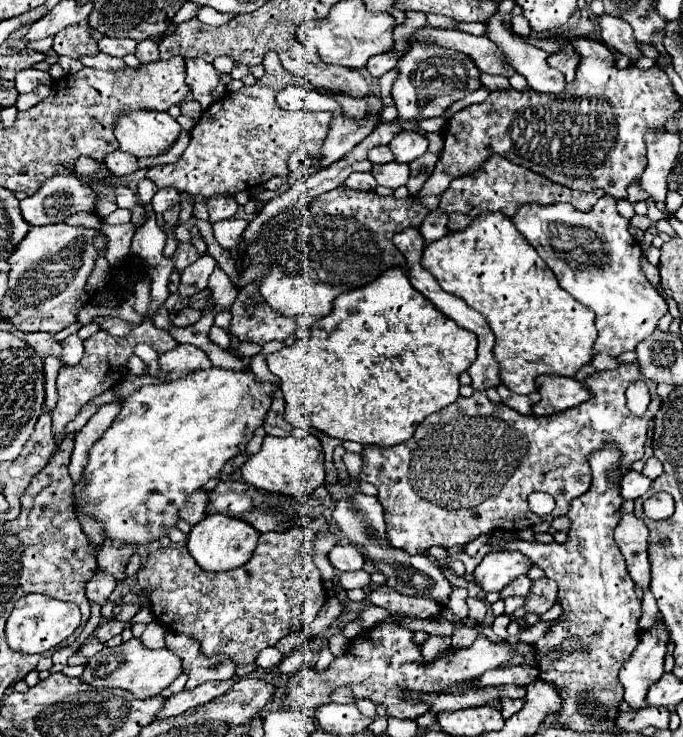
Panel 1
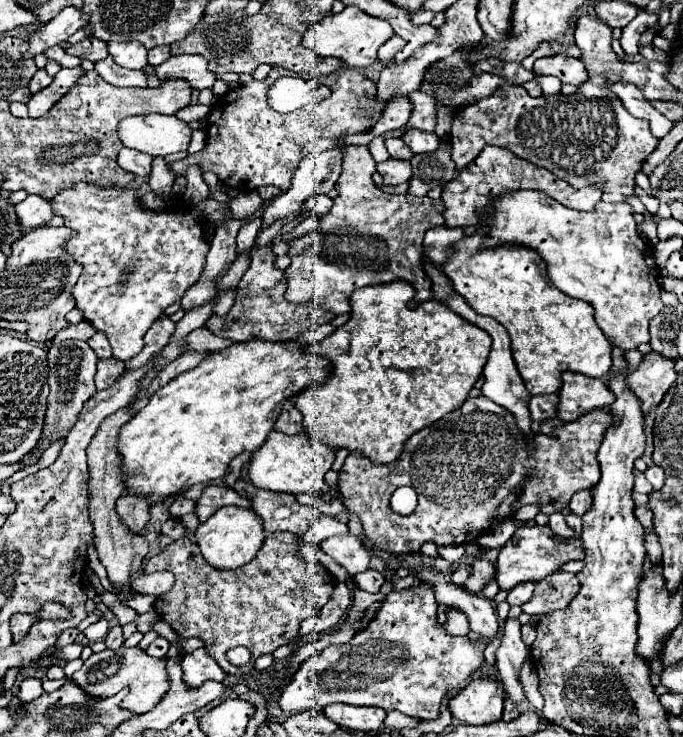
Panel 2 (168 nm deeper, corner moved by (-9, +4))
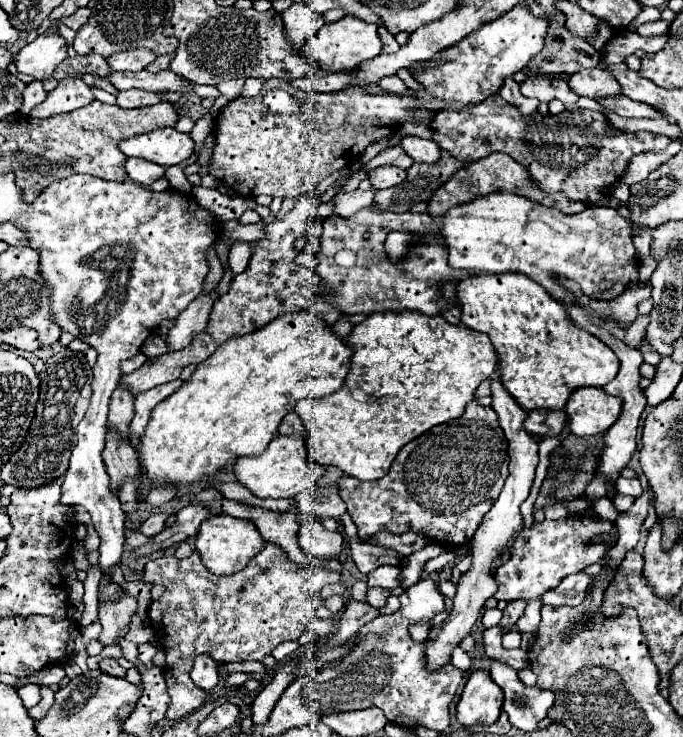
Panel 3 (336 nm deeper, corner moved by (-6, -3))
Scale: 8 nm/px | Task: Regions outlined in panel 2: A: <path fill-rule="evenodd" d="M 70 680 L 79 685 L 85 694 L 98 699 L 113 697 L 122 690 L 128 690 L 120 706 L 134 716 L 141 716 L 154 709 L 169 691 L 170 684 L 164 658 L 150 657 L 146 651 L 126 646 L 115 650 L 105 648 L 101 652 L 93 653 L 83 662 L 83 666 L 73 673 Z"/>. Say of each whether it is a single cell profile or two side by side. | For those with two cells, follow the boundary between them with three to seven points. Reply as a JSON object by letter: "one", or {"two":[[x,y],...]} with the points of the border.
{"A":"one"}

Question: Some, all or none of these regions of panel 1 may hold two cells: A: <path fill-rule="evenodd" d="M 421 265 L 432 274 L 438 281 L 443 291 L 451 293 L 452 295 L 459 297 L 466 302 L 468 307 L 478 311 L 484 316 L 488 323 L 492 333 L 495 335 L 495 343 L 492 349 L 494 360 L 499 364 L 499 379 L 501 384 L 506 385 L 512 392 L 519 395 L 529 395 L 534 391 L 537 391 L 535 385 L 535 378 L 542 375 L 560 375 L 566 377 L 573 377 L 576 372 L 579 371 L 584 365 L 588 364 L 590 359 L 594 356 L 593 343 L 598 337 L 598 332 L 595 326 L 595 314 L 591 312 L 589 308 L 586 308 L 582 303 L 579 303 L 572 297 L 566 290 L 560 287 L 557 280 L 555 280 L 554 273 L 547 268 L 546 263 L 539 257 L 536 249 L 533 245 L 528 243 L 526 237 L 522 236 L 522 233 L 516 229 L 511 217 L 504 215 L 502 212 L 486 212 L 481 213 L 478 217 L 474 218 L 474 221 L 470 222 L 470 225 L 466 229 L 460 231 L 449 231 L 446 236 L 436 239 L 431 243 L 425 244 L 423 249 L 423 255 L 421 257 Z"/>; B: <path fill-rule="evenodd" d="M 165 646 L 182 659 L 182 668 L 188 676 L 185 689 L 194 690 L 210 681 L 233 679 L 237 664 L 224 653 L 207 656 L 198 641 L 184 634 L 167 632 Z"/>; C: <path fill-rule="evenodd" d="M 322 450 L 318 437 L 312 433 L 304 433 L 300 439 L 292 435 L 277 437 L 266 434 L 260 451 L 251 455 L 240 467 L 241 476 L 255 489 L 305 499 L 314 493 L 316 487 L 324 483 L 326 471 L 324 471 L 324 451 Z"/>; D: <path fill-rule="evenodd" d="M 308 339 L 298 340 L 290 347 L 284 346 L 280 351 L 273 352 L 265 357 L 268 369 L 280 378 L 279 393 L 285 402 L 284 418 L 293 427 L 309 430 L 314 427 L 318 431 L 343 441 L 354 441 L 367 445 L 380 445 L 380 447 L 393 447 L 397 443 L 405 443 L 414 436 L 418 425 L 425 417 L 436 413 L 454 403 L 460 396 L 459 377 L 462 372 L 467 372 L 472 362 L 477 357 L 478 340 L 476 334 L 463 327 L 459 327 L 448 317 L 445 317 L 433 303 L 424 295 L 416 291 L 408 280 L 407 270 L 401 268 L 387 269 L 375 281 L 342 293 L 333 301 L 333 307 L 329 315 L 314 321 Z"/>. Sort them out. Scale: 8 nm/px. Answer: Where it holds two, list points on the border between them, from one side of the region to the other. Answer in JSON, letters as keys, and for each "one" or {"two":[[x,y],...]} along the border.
{"A":"one","B":"one","C":"one","D":"one"}

